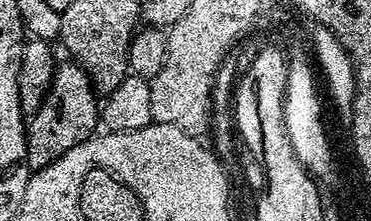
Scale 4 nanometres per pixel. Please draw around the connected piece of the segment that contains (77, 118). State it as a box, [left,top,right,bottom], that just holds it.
[25,62,101,169]

